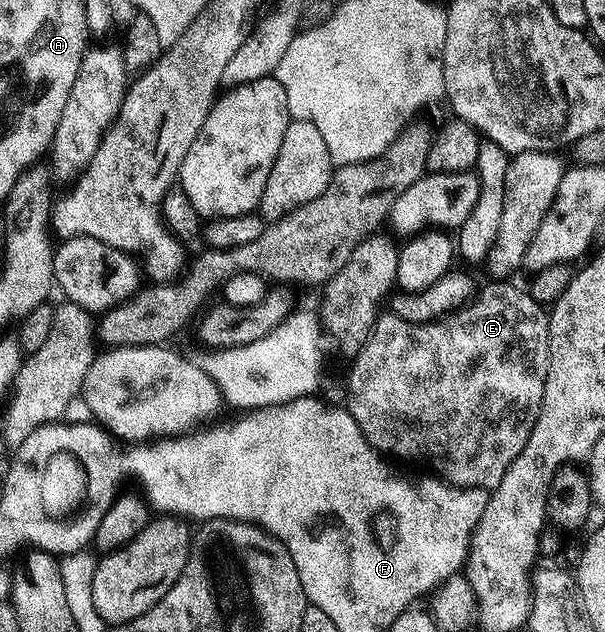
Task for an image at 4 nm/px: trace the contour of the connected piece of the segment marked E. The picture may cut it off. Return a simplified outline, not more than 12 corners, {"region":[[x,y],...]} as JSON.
{"region":[[489,281],[382,314],[344,406],[386,456],[494,491],[543,405],[549,316]]}

